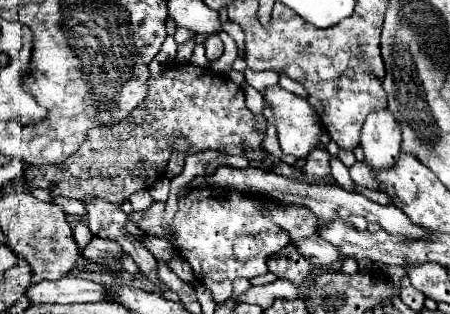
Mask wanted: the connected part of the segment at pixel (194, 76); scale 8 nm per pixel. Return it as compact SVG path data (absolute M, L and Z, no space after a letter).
M152 61L150 65L150 79L148 79L148 95L146 99L132 109L132 113L122 119L118 125L90 129L86 141L80 145L76 153L72 153L60 165L46 165L46 167L28 167L26 179L40 189L50 191L52 197L72 197L72 199L90 199L102 197L114 205L122 205L132 193L140 189L150 189L158 177L164 175L166 163L172 153L172 141L178 135L190 139L190 153L198 153L204 149L220 149L228 155L244 155L246 159L262 160L268 152L262 146L263 133L255 130L254 115L244 103L244 89L238 87L228 75L214 73L212 69L204 69L198 65L160 65Z

